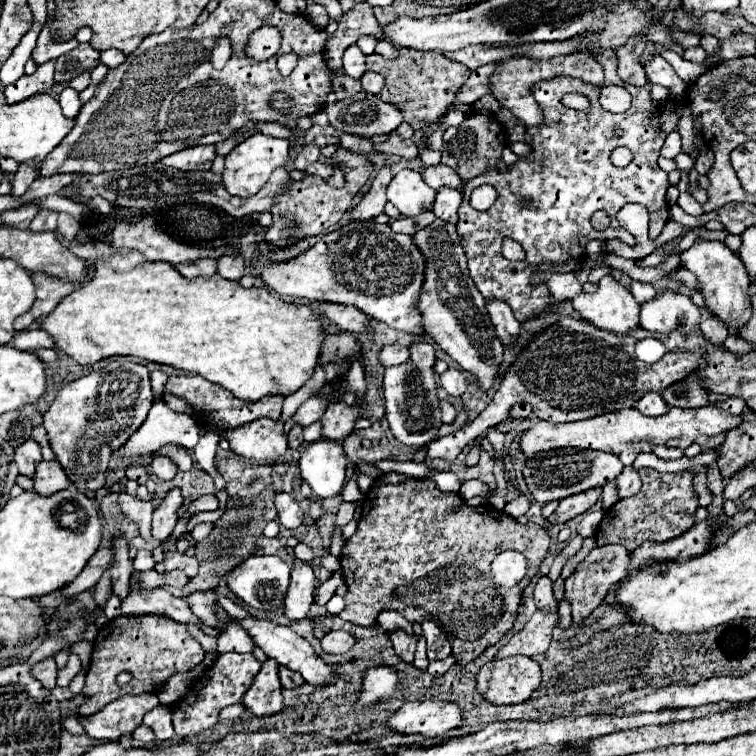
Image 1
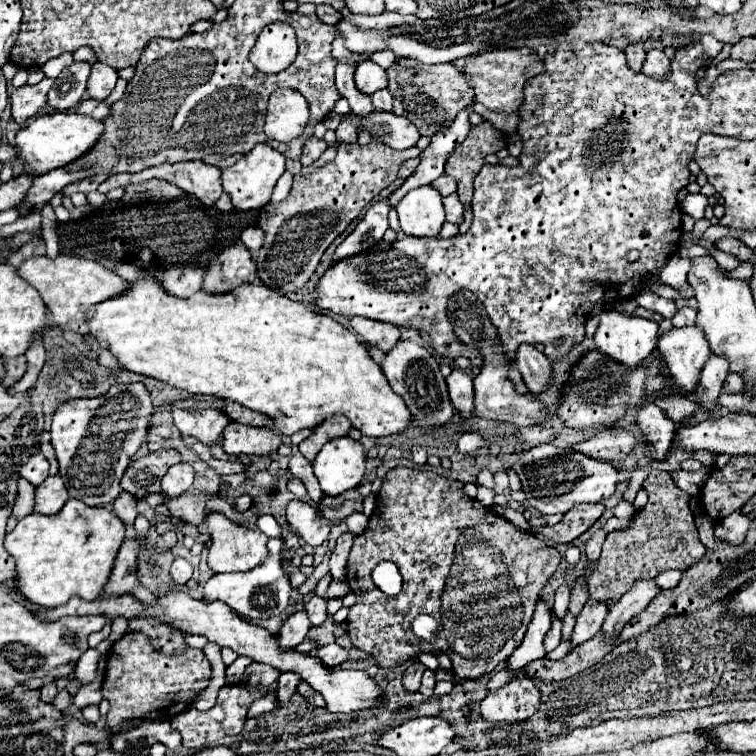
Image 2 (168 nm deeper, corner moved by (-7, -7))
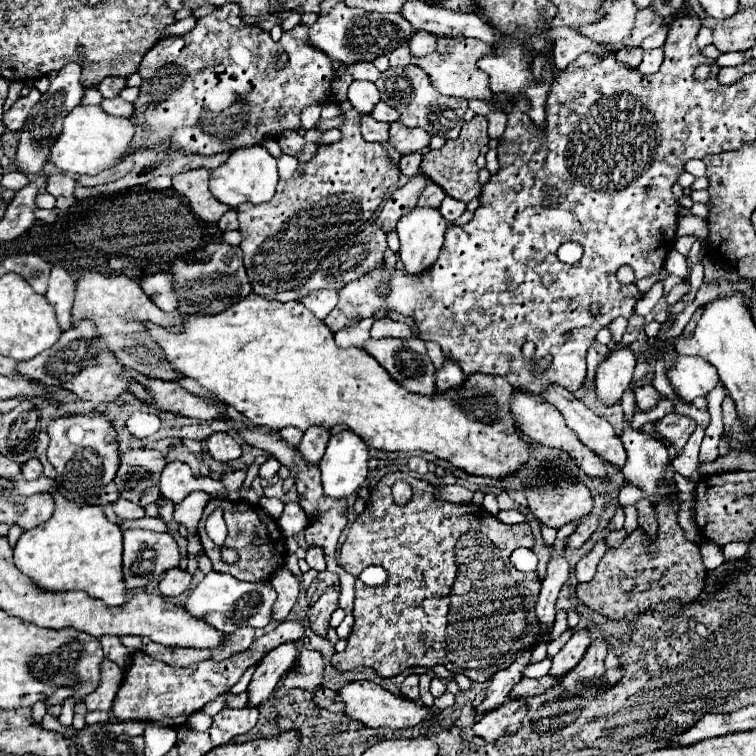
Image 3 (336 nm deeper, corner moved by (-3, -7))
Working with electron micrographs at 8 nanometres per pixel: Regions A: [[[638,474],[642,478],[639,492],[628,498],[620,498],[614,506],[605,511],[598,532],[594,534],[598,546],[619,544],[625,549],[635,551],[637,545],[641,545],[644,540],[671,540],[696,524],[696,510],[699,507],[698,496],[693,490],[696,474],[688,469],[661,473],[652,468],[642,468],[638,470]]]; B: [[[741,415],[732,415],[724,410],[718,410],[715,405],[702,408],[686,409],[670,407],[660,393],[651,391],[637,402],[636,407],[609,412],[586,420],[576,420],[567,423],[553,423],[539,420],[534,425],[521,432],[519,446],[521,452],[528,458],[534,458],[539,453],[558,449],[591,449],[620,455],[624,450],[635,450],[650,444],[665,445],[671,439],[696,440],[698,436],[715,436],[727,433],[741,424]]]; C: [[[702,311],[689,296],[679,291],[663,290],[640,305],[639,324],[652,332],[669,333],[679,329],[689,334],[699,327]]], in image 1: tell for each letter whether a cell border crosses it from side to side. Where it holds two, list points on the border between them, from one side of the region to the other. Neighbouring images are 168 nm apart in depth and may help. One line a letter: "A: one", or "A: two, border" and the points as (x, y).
A: one
B: two, border (635, 407), (647, 415), (659, 415), (670, 407)
C: one

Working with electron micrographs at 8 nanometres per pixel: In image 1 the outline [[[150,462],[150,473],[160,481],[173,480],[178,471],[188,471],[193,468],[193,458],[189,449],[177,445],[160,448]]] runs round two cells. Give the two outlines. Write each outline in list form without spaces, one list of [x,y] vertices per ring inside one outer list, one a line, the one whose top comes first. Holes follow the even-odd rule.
[[[168,445],[160,448],[160,451],[156,455],[167,456],[171,458],[175,464],[178,466],[178,471],[188,471],[191,470],[193,458],[189,453],[189,449],[183,448],[177,445]]]
[[[153,455],[150,462],[150,473],[160,481],[173,480],[178,473],[177,464],[167,456]]]

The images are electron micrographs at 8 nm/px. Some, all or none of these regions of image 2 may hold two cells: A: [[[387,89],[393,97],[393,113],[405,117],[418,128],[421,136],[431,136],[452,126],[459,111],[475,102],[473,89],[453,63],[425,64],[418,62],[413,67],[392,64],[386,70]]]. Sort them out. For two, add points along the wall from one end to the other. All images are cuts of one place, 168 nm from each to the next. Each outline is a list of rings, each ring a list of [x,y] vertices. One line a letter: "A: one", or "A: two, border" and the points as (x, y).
A: one

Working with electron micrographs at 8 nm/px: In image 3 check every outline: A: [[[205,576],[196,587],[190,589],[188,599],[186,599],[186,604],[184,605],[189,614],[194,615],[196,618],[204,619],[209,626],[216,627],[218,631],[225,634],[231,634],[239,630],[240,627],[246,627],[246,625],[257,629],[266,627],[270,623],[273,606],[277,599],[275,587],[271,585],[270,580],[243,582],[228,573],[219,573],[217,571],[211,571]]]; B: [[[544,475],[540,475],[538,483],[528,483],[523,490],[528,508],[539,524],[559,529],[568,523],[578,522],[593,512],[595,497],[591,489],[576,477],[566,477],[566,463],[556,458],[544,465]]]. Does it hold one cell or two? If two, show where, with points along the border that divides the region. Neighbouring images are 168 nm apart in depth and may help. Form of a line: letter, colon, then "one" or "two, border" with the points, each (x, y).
A: one
B: one

